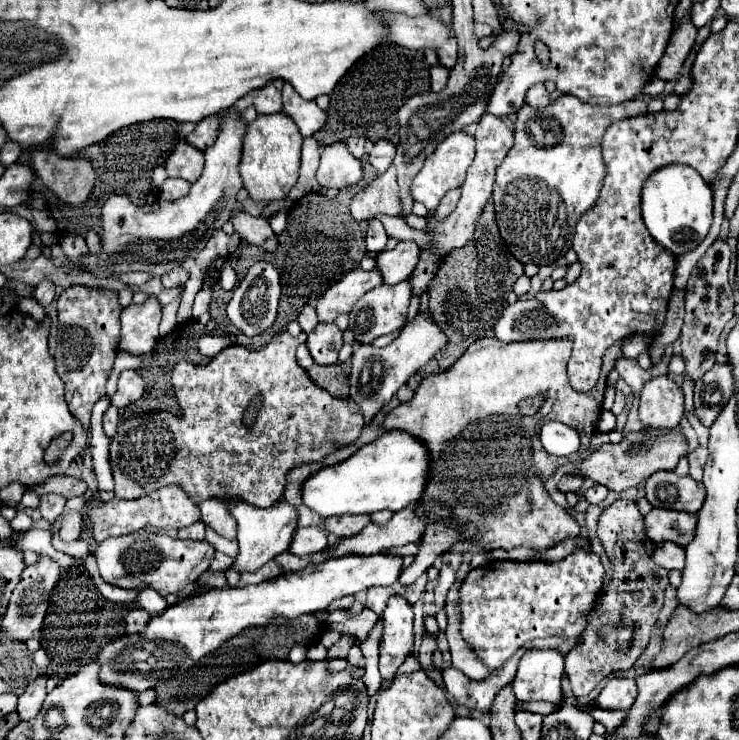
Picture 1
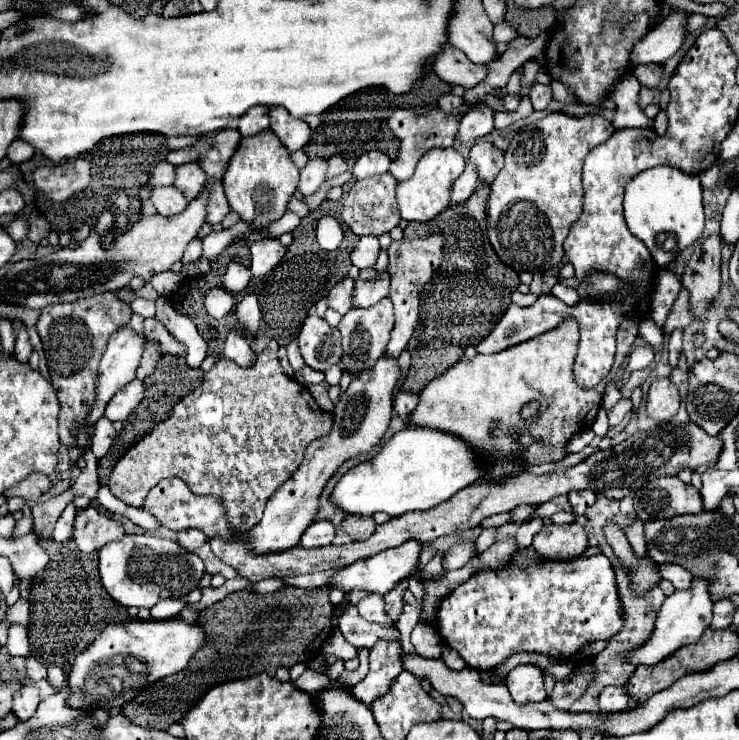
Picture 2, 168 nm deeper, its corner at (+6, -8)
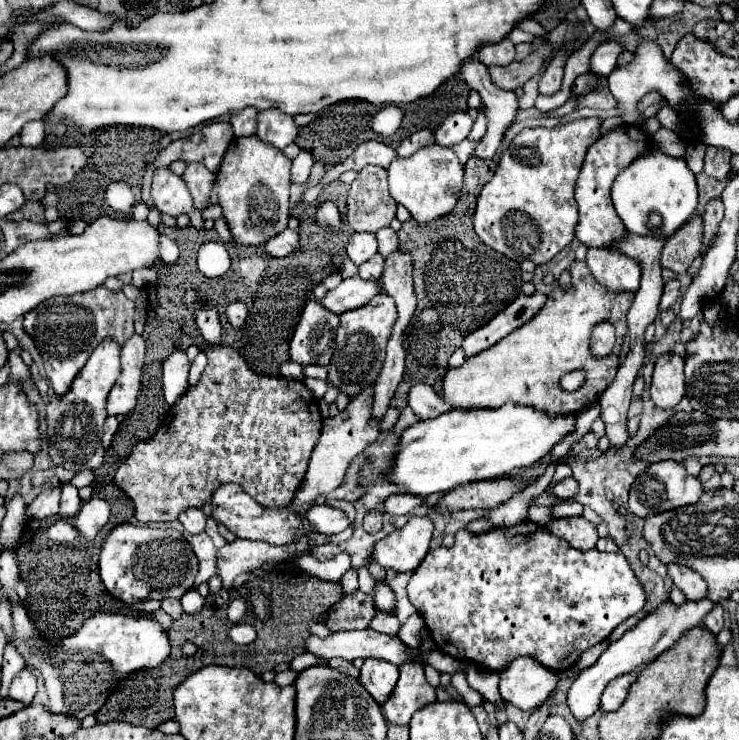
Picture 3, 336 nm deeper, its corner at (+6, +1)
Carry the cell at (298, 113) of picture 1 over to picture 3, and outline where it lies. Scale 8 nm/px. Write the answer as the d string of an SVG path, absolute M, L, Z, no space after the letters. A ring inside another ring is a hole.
M269 109L269 113L259 113L257 117L257 137L277 149L285 149L293 143L297 131L293 117L281 113L279 109Z

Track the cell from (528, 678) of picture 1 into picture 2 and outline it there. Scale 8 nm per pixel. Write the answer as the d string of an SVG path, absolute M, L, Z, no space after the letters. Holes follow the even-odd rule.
M519 664L509 672L505 684L517 704L543 702L547 698L543 686L543 672L533 664Z

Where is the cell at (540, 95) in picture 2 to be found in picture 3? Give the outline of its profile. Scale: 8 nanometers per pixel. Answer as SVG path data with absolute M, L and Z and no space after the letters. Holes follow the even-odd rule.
M565 49L557 51L557 55L551 59L551 63L547 65L547 69L543 71L541 81L539 81L539 93L541 95L553 95L553 93L557 93L561 89L565 59L567 59Z

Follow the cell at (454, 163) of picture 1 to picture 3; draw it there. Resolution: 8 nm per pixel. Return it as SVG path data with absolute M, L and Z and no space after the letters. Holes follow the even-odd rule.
M429 145L413 157L395 159L389 167L389 195L395 203L407 207L417 223L429 223L453 211L463 187L463 165L451 149Z

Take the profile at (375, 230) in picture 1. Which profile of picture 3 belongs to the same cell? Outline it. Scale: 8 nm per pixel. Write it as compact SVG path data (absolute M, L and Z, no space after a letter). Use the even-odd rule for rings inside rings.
M353 233L347 243L347 255L355 265L369 261L377 253L377 239L373 233Z

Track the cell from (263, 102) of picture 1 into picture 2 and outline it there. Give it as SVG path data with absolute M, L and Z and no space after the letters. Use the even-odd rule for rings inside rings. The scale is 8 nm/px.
M253 106L239 118L241 136L253 136L269 128L269 106Z

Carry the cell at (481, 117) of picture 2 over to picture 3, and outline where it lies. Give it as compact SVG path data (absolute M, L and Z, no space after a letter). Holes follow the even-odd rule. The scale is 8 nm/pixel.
M453 113L435 131L435 143L441 147L451 147L463 141L469 135L471 127L473 127L473 119L469 117L469 113Z

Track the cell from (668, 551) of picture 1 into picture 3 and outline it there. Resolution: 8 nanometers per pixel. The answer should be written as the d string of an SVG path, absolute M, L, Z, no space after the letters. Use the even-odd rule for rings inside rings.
M669 565L667 569L675 581L675 587L679 587L689 601L701 601L707 597L707 583L701 575L685 569L683 565Z

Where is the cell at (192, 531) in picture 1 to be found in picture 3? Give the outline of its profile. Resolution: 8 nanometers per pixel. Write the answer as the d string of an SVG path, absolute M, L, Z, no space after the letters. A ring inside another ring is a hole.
M185 509L179 517L177 517L177 521L191 533L191 535L197 535L197 533L201 533L203 529L205 529L205 513L201 511L201 509Z

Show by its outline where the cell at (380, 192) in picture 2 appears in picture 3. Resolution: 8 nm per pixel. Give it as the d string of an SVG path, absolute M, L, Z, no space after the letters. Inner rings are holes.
M367 165L347 197L347 221L355 231L377 233L395 219L397 203L387 193L387 171Z

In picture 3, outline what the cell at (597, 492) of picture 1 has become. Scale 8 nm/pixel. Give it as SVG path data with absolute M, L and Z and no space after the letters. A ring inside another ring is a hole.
M567 477L563 481L559 481L555 487L553 487L553 493L559 497L559 499L569 499L575 495L579 483L573 479L573 477Z

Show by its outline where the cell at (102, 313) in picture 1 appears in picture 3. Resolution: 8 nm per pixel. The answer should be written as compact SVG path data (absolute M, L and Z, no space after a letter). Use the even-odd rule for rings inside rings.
M105 285L75 293L69 297L51 297L31 309L23 319L25 333L33 339L35 347L39 349L47 377L57 395L65 395L73 377L83 369L93 349L103 339L113 339L115 343L125 343L133 331L133 317L135 317L135 303L129 301L121 291L109 291ZM117 323L117 325L115 325Z

